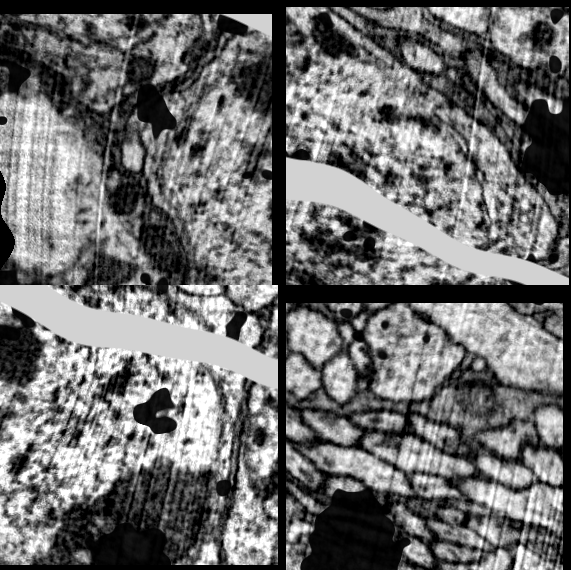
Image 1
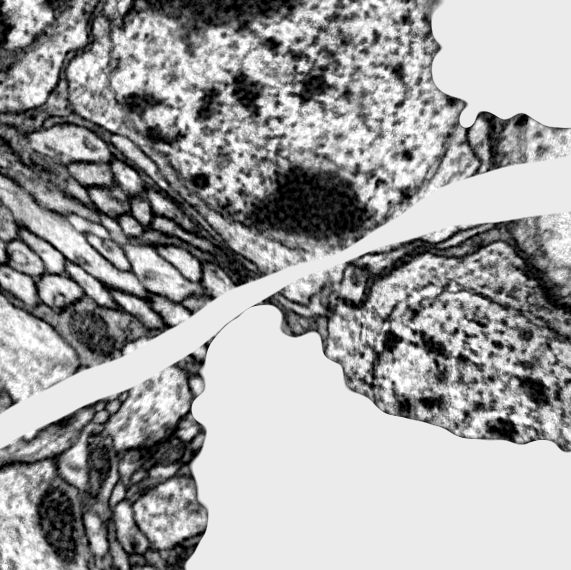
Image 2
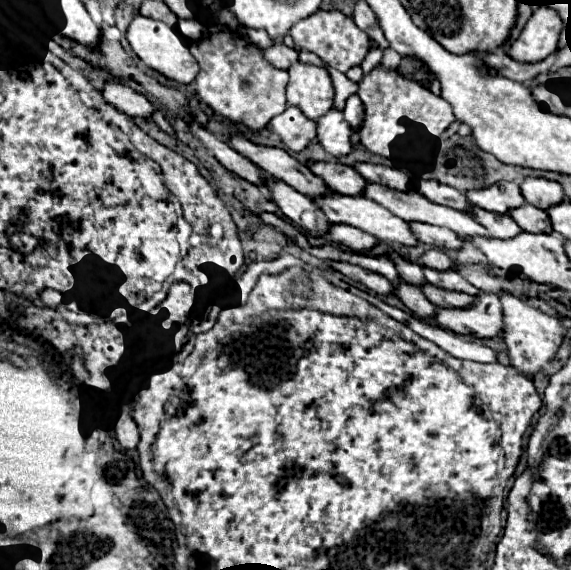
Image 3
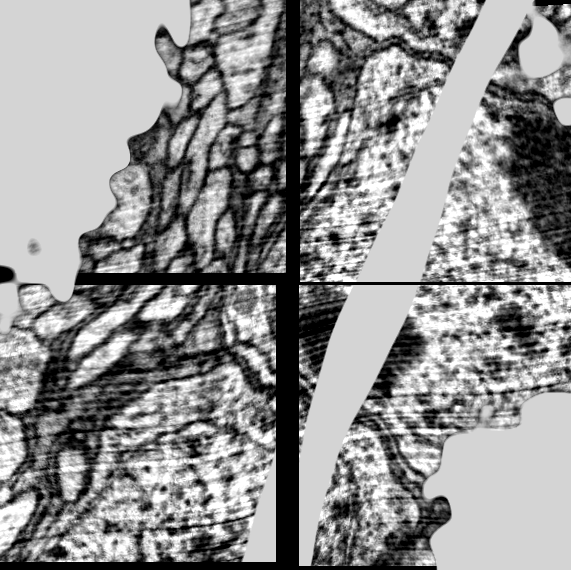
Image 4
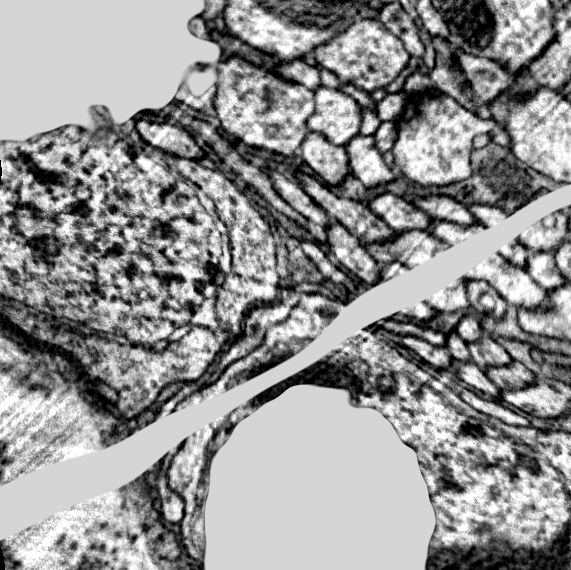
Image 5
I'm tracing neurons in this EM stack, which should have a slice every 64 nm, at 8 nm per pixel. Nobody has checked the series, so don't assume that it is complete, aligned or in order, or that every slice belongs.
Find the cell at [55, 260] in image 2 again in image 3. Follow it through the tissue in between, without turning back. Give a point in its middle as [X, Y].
[502, 227]

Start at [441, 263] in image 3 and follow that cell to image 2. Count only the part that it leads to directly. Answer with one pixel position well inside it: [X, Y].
[129, 225]

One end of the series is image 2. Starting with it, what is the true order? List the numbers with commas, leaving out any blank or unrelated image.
2, 5, 4, 3, 1

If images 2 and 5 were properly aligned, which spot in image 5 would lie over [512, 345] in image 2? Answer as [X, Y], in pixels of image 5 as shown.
[81, 294]

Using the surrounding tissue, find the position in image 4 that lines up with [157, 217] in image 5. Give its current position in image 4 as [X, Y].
[172, 496]

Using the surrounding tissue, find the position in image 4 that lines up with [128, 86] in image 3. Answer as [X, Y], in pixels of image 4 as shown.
[47, 479]

